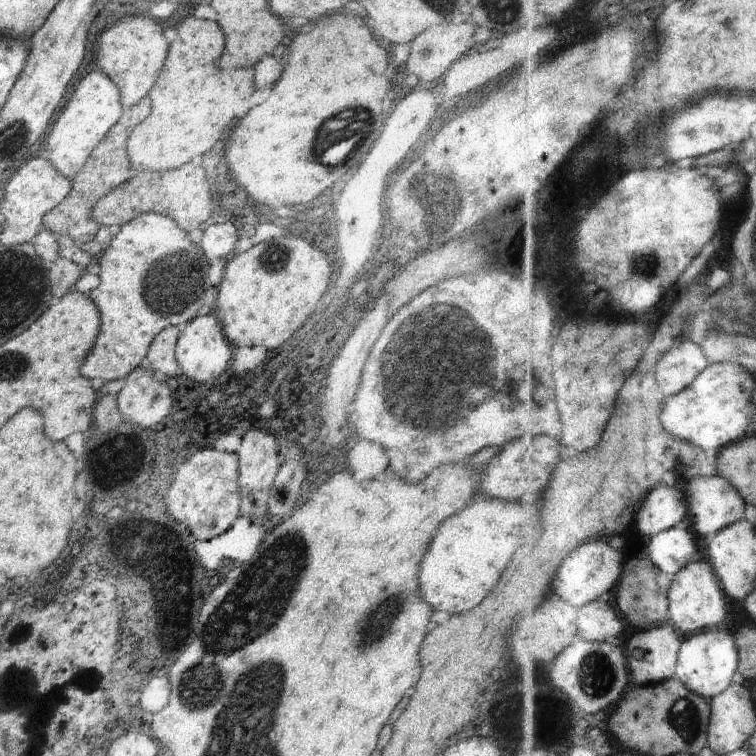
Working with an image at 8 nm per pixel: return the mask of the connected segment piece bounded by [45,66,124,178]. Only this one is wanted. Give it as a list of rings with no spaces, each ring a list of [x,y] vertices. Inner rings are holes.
[[[96,67],[79,74],[70,88],[70,99],[64,110],[55,117],[49,128],[45,150],[52,167],[64,177],[72,178],[86,164],[94,148],[106,137],[108,130],[122,117],[124,107],[114,82]]]

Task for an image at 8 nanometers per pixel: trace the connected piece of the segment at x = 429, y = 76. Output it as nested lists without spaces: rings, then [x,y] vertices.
[[[460,20],[460,24],[438,24],[423,34],[420,34],[411,44],[410,57],[408,59],[408,72],[424,80],[424,84],[432,85],[442,80],[442,76],[458,60],[461,60],[475,46],[472,36],[476,25],[468,20]]]

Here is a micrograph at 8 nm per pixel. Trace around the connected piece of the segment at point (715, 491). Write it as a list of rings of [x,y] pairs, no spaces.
[[[712,476],[712,478],[696,478],[692,480],[690,486],[690,520],[688,524],[692,524],[691,529],[698,536],[702,534],[704,538],[714,538],[720,530],[726,526],[732,526],[734,522],[744,520],[746,518],[746,498],[742,496],[742,492],[738,490],[728,478],[724,476]]]

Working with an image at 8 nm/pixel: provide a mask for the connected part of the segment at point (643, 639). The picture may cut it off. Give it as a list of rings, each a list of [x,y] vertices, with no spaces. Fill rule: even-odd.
[[[668,626],[636,634],[626,650],[636,682],[640,686],[654,686],[672,680],[678,670],[680,646],[680,636]]]

